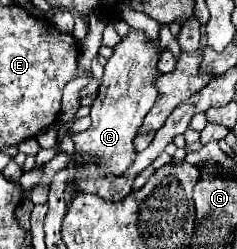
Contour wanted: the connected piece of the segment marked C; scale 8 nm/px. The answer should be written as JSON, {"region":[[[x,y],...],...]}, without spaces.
{"region":[[[131,30],[127,38],[123,38],[115,46],[113,56],[105,64],[99,96],[91,106],[93,124],[85,132],[71,136],[75,142],[71,162],[75,166],[95,164],[99,168],[99,176],[121,176],[131,166],[131,160],[135,160],[137,156],[133,148],[133,138],[143,124],[145,114],[155,104],[155,76],[159,76],[155,44],[149,42],[141,30]]]}

